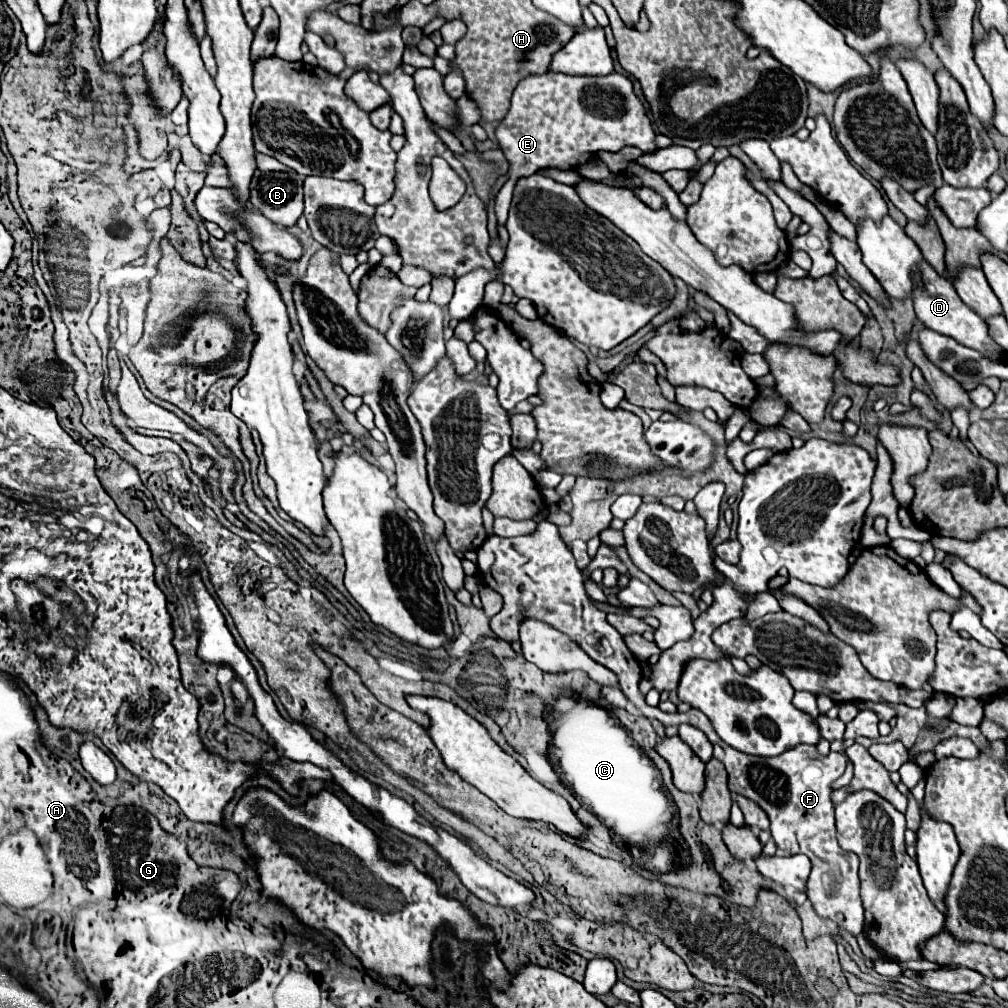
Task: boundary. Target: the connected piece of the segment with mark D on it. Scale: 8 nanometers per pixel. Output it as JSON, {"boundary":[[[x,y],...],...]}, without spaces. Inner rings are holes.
{"boundary":[[[922,262],[920,274],[922,274],[922,280],[924,280],[926,290],[924,290],[924,292],[922,292],[922,290],[916,290],[916,294],[912,296],[912,298],[914,298],[914,310],[916,310],[918,320],[920,320],[924,326],[928,326],[928,328],[932,328],[932,330],[936,330],[936,332],[940,332],[940,334],[952,336],[952,338],[958,340],[962,346],[968,346],[968,348],[972,348],[972,350],[978,350],[982,356],[990,358],[992,362],[1004,360],[1006,354],[1004,354],[1004,350],[992,340],[992,336],[990,336],[990,332],[988,332],[988,324],[960,300],[960,296],[956,294],[952,282],[950,282],[948,278],[944,278],[944,276],[938,276],[938,274],[934,272],[934,268],[930,268],[930,264],[926,264],[926,262]]]}

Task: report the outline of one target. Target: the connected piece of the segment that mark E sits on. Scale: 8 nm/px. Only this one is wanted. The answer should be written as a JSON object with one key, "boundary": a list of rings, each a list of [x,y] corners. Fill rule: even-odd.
{"boundary":[[[546,72],[542,76],[524,78],[512,94],[510,112],[496,128],[496,138],[510,162],[510,178],[500,188],[500,192],[496,194],[496,200],[494,200],[494,212],[498,218],[498,226],[504,226],[504,222],[506,222],[510,200],[512,200],[512,190],[520,176],[526,176],[526,174],[530,176],[538,168],[562,168],[562,170],[576,168],[580,162],[588,160],[588,156],[592,152],[596,154],[598,150],[616,152],[628,144],[638,146],[642,152],[656,148],[654,130],[646,116],[646,110],[644,110],[642,102],[636,98],[630,78],[626,78],[618,72],[612,72],[606,76],[572,76],[572,74]]]}

